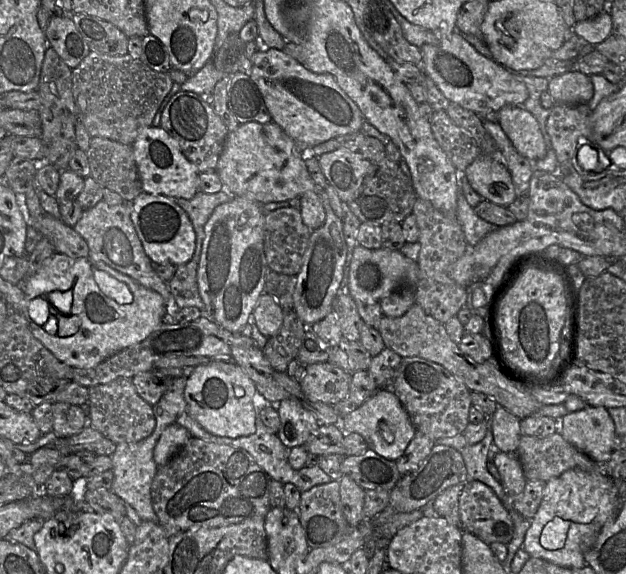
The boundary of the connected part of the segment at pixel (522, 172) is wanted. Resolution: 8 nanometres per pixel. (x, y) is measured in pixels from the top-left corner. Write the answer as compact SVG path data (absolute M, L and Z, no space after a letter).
M484 120L486 130L496 142L497 149L501 151L506 167L511 174L517 196L528 196L533 176L532 161L520 155L506 136L498 122Z

